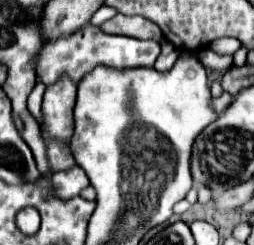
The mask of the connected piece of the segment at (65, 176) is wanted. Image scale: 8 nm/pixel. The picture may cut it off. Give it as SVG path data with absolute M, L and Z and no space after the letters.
M80 166L72 168L70 172L54 172L54 174L46 174L50 178L50 186L56 198L60 200L72 200L76 196L80 196L80 192L90 184L84 170L80 170Z

